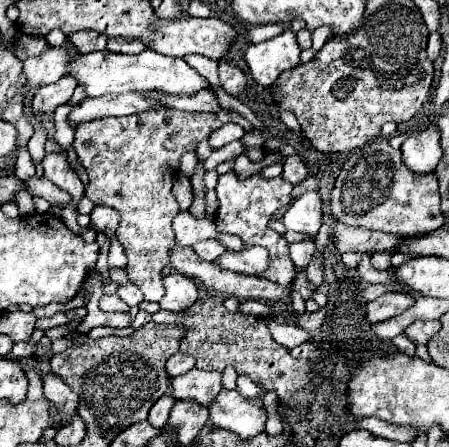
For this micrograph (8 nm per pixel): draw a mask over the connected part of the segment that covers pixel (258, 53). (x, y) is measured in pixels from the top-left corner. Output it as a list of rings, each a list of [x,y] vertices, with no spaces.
[[[286,29],[284,33],[268,41],[250,45],[244,53],[244,59],[250,67],[254,81],[270,87],[282,71],[300,65],[300,51],[302,49],[296,43],[296,35]]]

